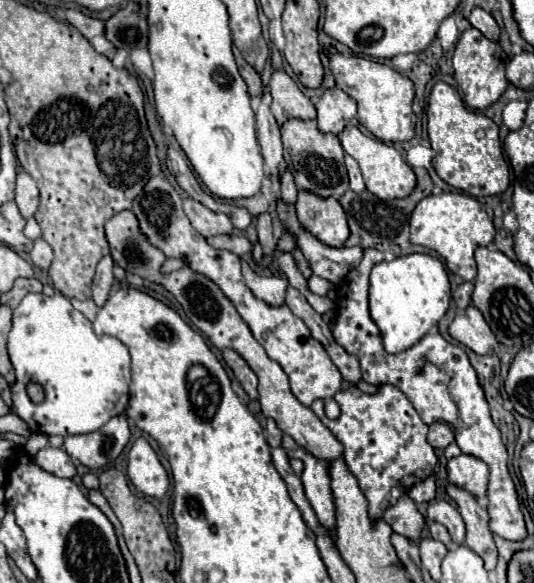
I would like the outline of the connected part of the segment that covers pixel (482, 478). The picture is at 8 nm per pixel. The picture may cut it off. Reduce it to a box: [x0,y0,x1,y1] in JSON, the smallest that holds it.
[446,455,488,497]

